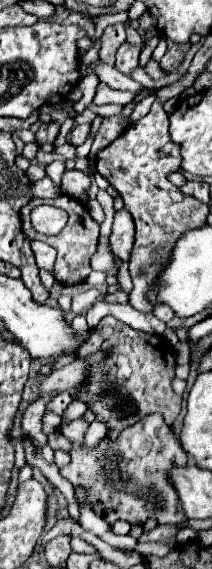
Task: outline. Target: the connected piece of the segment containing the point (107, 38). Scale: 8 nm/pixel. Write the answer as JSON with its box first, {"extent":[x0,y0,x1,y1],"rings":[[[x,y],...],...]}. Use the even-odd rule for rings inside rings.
{"extent":[99,24,125,64],"rings":[[[125,24],[107,26],[99,40],[101,40],[99,60],[105,64],[115,64],[115,50],[125,42]]]}

